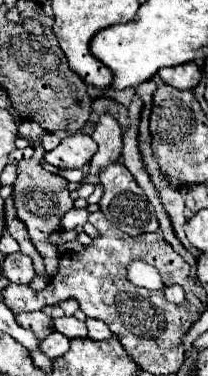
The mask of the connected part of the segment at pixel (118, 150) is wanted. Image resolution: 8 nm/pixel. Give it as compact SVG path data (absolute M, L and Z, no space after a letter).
M108 113L100 115L96 129L92 133L92 139L98 143L98 151L92 157L88 173L98 175L100 169L106 167L106 163L110 165L112 161L118 161L122 155L122 129L120 129L116 117L108 115Z

